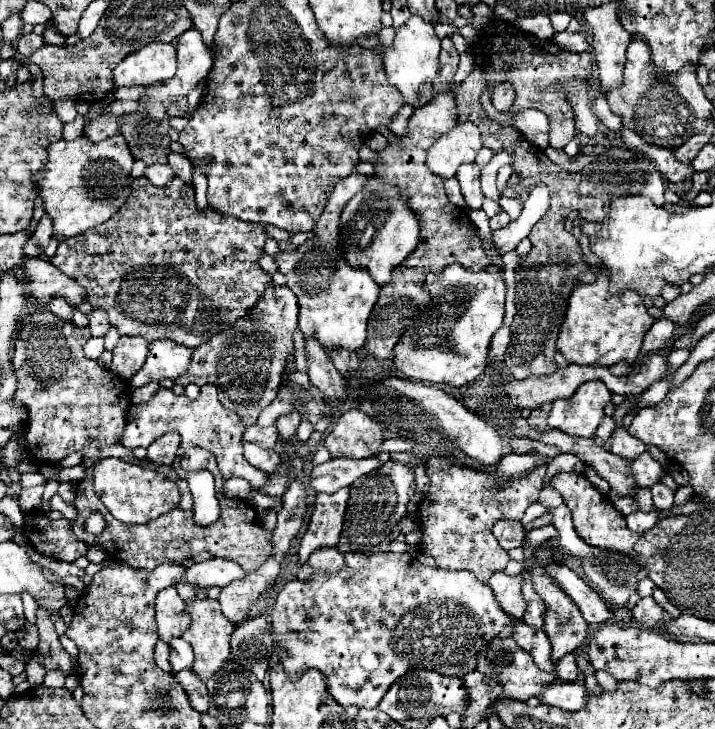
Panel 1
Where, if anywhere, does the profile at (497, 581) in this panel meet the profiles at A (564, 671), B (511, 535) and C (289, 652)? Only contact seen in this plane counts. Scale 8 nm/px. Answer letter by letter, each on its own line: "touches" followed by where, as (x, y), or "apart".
A: apart
B: apart
C: touches (499, 603)

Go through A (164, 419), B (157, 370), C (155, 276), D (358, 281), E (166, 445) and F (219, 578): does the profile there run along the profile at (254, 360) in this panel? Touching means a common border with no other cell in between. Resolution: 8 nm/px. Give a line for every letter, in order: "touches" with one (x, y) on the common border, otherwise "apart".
A: touches (223, 404)
B: touches (187, 367)
C: touches (236, 320)
D: touches (297, 303)
E: apart
F: apart

